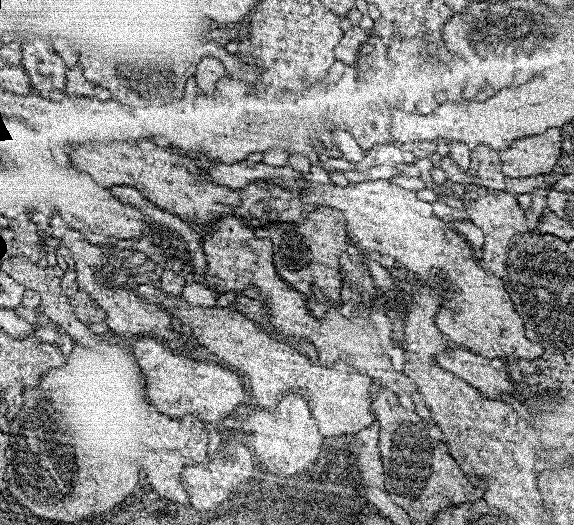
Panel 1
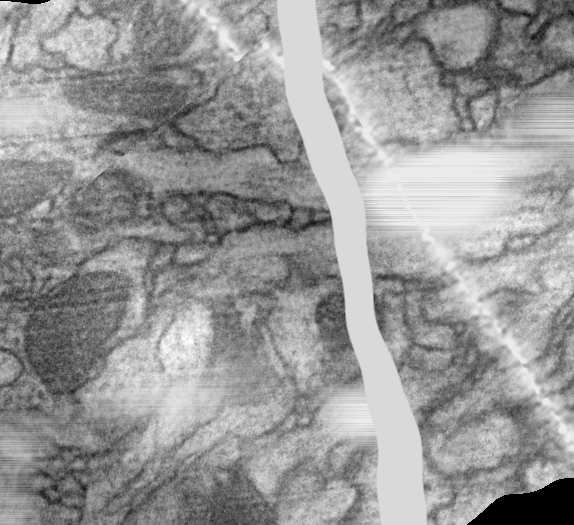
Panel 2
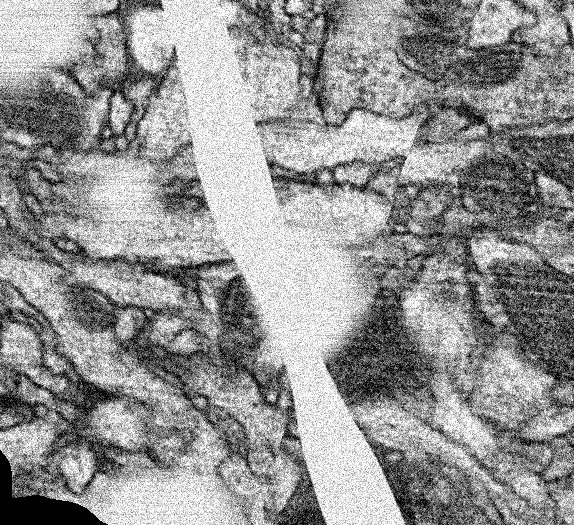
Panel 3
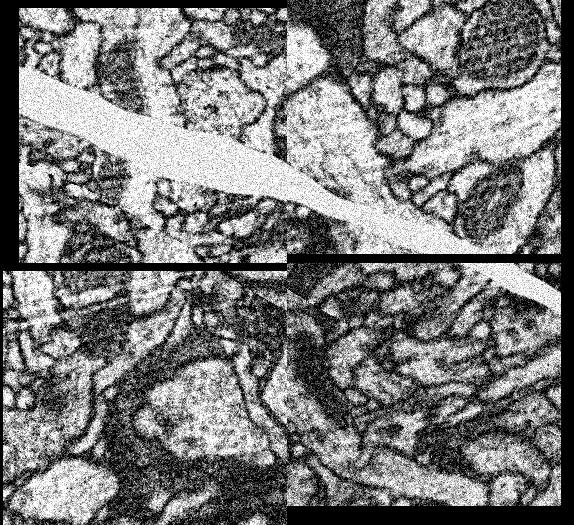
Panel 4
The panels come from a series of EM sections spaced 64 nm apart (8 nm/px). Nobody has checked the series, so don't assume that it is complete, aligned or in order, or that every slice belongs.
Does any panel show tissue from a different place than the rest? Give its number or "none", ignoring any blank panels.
none

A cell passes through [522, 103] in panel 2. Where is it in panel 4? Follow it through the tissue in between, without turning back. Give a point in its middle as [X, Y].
[504, 44]

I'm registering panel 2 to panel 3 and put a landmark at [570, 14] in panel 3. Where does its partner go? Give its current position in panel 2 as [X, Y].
[9, 40]

